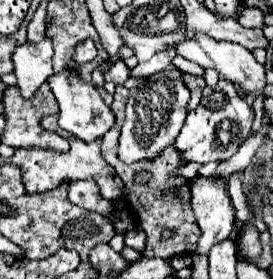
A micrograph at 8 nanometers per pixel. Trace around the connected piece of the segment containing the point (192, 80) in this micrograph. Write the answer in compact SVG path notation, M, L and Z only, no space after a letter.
M185 74L185 76L183 76L183 80L185 80L185 84L187 84L187 88L189 88L191 93L189 101L189 112L191 112L199 105L206 83L203 77L192 74Z

